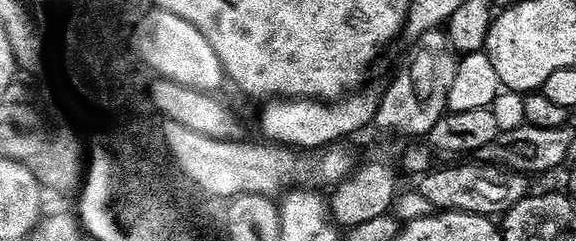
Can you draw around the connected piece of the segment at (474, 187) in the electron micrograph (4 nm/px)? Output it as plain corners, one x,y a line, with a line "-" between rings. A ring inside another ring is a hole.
475,160
464,162
467,162
464,166
447,166
444,170
432,169
418,179
419,194
431,208
456,214
502,216
532,193
532,179
522,170
514,169
510,165
494,166
491,162
483,162
480,166

